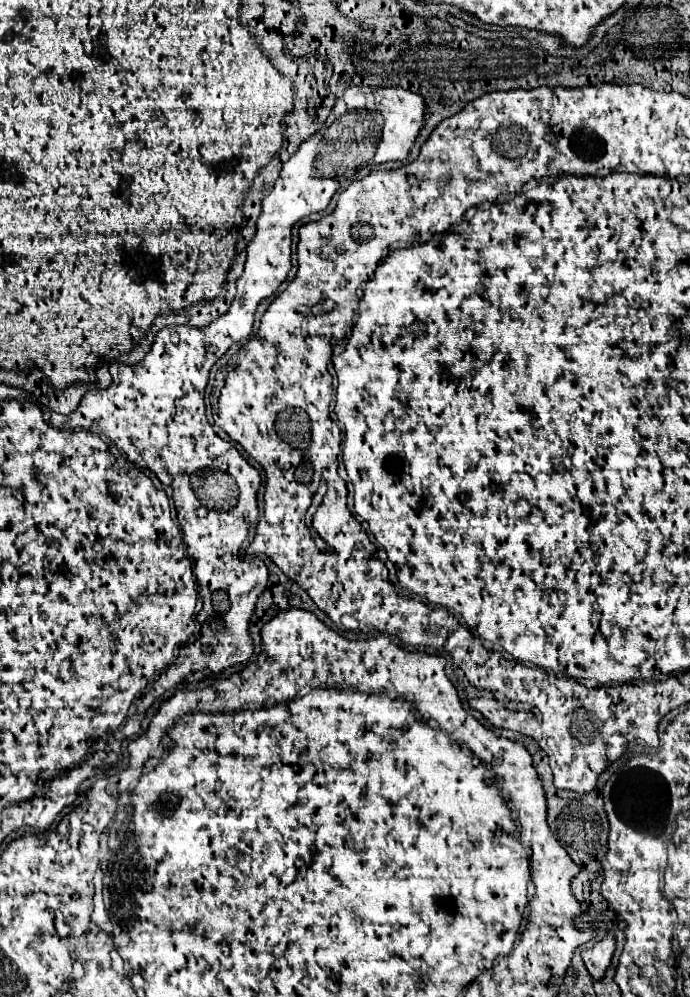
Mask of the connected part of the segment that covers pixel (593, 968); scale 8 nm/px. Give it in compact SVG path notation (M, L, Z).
M612 931L600 943L596 943L594 947L584 949L582 959L584 959L584 965L586 965L586 969L588 969L588 973L592 975L594 981L600 981L604 977L606 969L610 967L614 949L616 949L616 941L614 941Z

